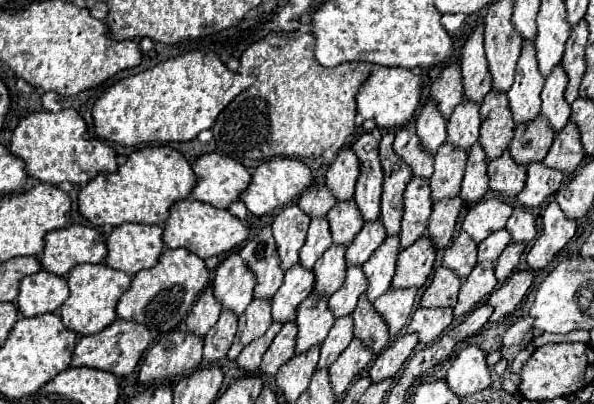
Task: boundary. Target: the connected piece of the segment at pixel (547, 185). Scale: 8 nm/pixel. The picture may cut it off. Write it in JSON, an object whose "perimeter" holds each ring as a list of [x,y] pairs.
{"perimeter":[[[543,162],[529,164],[527,182],[525,188],[517,194],[517,202],[525,208],[541,206],[547,198],[551,198],[559,190],[563,178],[565,174],[561,170],[549,170]]]}

